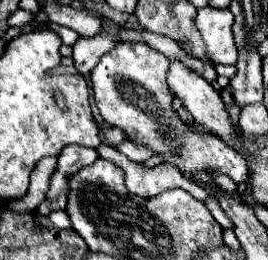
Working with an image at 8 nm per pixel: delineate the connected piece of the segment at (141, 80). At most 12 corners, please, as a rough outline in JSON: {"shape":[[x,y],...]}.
{"shape":[[130,41],[92,69],[102,119],[184,175],[248,181],[242,155],[172,109],[168,59]]}

